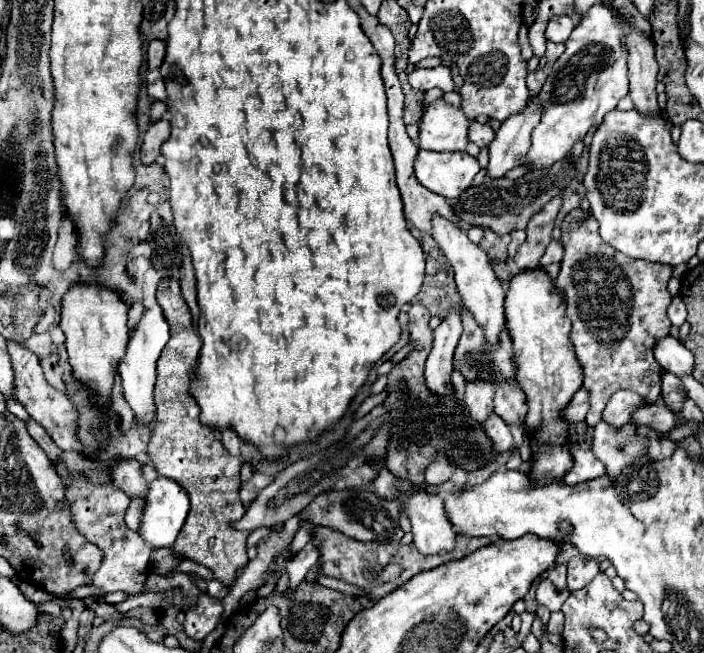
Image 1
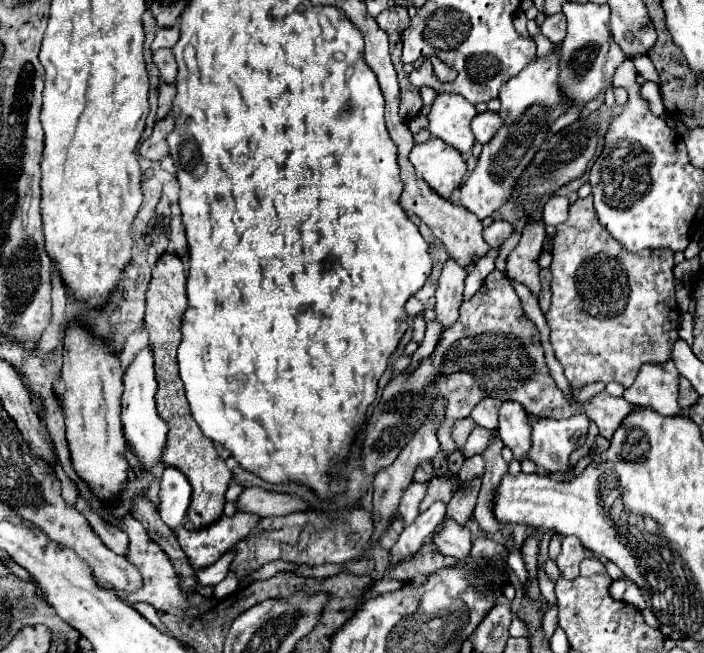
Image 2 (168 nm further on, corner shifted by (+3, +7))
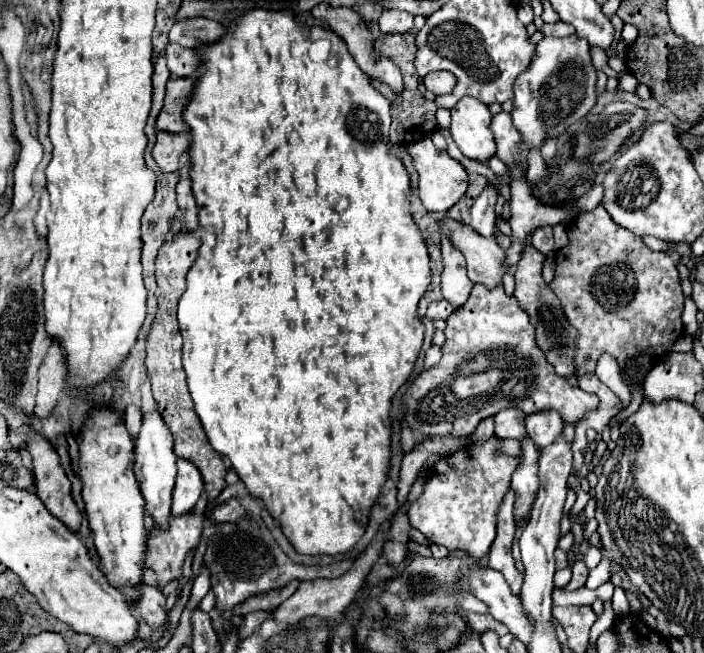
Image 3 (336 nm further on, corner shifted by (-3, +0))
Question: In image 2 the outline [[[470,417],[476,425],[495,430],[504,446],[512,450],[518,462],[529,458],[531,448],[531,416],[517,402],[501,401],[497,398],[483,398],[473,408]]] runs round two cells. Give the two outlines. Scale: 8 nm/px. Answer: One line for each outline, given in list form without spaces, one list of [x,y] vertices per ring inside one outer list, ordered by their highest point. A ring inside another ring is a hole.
[[[483,398],[481,402],[473,408],[470,417],[474,419],[476,425],[484,429],[496,431],[499,425],[499,411],[502,401],[497,398]]]
[[[503,401],[499,411],[499,425],[496,436],[503,440],[504,446],[512,450],[518,462],[529,458],[531,448],[531,416],[517,402]]]

